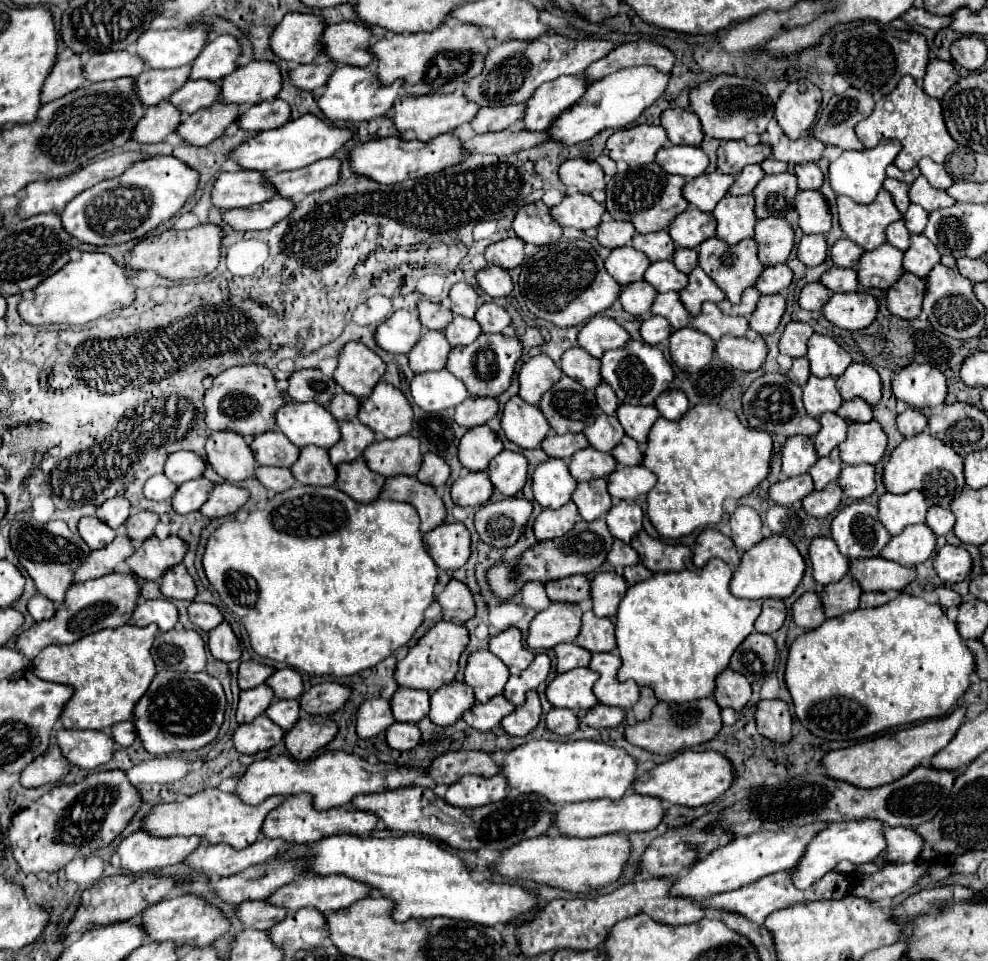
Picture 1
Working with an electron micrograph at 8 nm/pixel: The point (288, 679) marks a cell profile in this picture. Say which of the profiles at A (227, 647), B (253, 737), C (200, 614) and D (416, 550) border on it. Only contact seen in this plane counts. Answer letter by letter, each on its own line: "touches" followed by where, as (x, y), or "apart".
A: apart
B: apart
C: apart
D: touches (297, 669)

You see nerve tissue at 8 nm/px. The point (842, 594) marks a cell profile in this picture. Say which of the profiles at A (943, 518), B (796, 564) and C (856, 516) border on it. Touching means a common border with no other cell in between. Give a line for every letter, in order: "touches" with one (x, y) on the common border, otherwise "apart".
A: apart
B: apart
C: apart

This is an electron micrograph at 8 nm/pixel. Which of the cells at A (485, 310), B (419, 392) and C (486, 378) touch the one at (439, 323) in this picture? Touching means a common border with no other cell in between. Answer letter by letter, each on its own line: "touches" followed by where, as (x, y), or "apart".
A: apart
B: apart
C: apart

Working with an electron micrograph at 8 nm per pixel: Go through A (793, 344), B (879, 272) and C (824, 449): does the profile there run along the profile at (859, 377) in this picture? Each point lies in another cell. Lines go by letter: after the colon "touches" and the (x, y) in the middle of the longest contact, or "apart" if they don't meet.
A: apart
B: apart
C: apart

